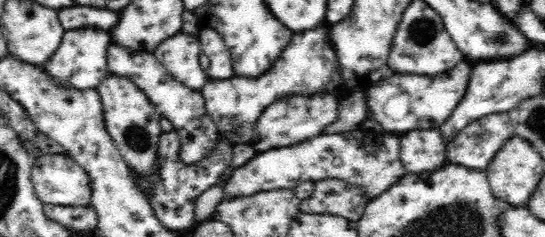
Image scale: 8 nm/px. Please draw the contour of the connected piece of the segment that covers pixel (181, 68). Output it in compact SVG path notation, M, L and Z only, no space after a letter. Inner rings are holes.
M180 32L163 40L153 54L178 82L200 91L210 80L200 65L201 52L199 35Z

